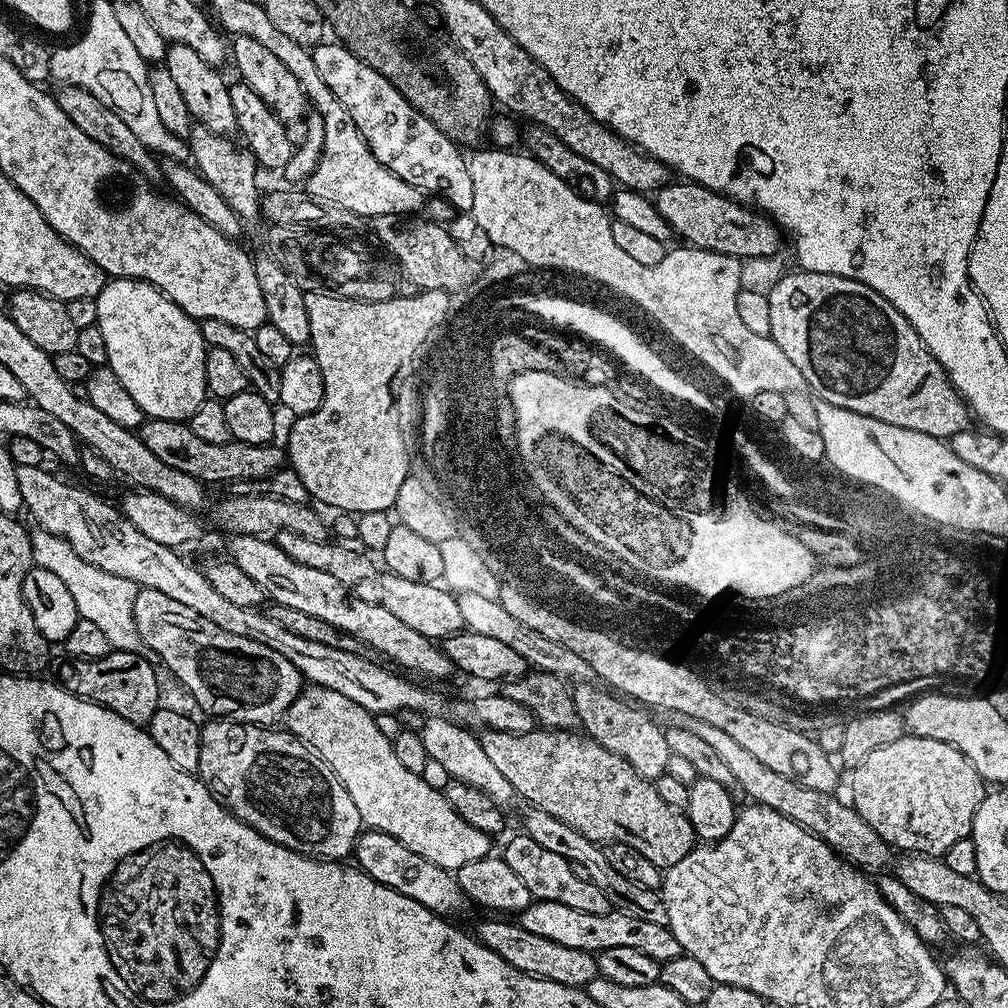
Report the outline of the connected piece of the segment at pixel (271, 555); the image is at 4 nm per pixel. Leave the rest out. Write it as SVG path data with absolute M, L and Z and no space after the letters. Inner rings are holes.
M233 535L228 544L230 559L245 572L246 578L258 582L269 601L290 606L294 610L303 610L305 614L314 614L326 622L354 634L373 653L381 652L385 661L393 660L395 667L409 668L420 676L429 676L432 680L444 680L454 672L450 658L446 658L443 647L437 641L427 640L418 630L410 630L395 614L390 614L384 604L362 602L334 574L325 574L323 570L313 570L311 566L302 566L286 554L271 539L263 536Z

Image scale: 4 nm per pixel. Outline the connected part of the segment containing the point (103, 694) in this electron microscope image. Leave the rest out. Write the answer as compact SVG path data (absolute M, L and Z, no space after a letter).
M113 650L93 660L64 658L58 683L70 694L109 708L114 714L126 718L126 722L146 726L162 704L162 681L156 677L156 671L157 665L146 662L144 656Z

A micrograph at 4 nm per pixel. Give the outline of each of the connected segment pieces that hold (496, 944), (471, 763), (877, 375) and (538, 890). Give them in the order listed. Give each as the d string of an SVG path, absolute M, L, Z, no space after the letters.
M488 918L474 929L481 944L485 944L498 958L510 962L514 970L522 970L531 976L537 976L550 982L558 982L562 986L587 989L588 984L598 975L596 956L586 950L576 950L574 946L562 946L559 942L550 942L550 938L541 938L539 934L530 934L530 930L522 930L519 923L508 918Z
M444 714L427 717L424 729L419 734L422 738L422 746L426 746L429 760L439 762L446 769L449 778L466 782L470 786L490 794L490 798L496 804L507 806L511 800L514 800L510 782L506 782L506 778L502 778L502 774L498 774L497 768L492 765L489 756L486 755L486 750L482 750L479 735L475 731L467 732L464 728L467 727L463 723Z
M795 271L786 273L772 289L767 289L766 293L770 304L770 337L773 342L782 348L787 358L790 358L795 366L798 366L807 387L819 399L830 402L834 406L842 406L846 410L854 410L854 414L866 414L866 418L878 418L878 422L890 422L890 426L902 426L906 430L918 430L918 434L930 434L942 441L947 441L949 437L970 428L968 405L957 394L955 386L950 382L947 374L944 373L944 367L930 354L930 350L922 342L922 338L914 330L914 326L910 326L907 318L893 304L886 302L886 298L882 298L882 294L878 294L878 290L866 286L861 280L842 278L838 274Z
M517 834L502 849L502 855L506 866L510 866L510 870L514 870L518 879L529 888L533 900L562 902L562 906L574 906L574 910L583 910L585 914L606 914L613 911L612 903L608 901L606 894L602 894L602 890L598 890L598 886L594 886L594 882L590 882L588 878L578 878L570 861L551 850L542 850L542 846L534 842L534 838Z

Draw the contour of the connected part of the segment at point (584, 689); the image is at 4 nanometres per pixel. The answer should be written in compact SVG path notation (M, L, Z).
M596 682L577 683L571 689L571 694L574 710L580 719L580 728L591 740L630 762L630 766L643 780L655 781L666 773L669 751L664 728L656 725L643 707L613 694L607 687Z

